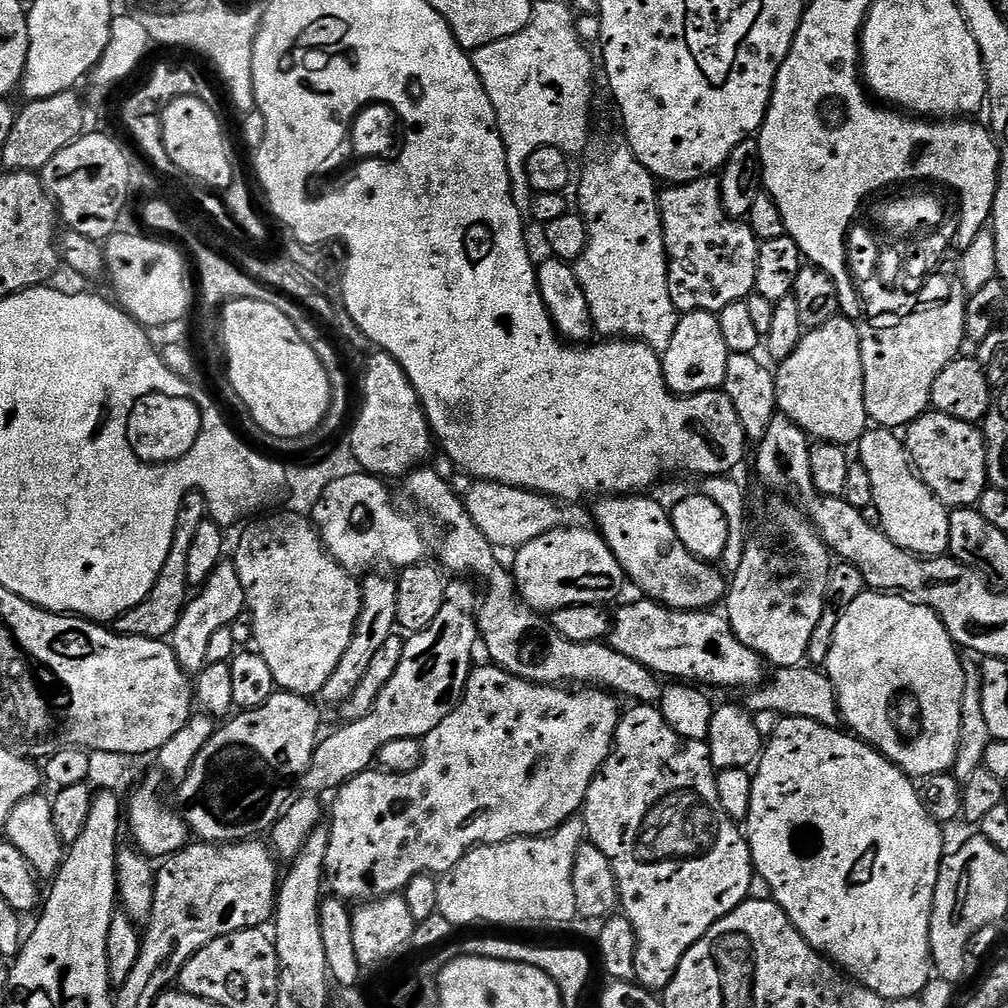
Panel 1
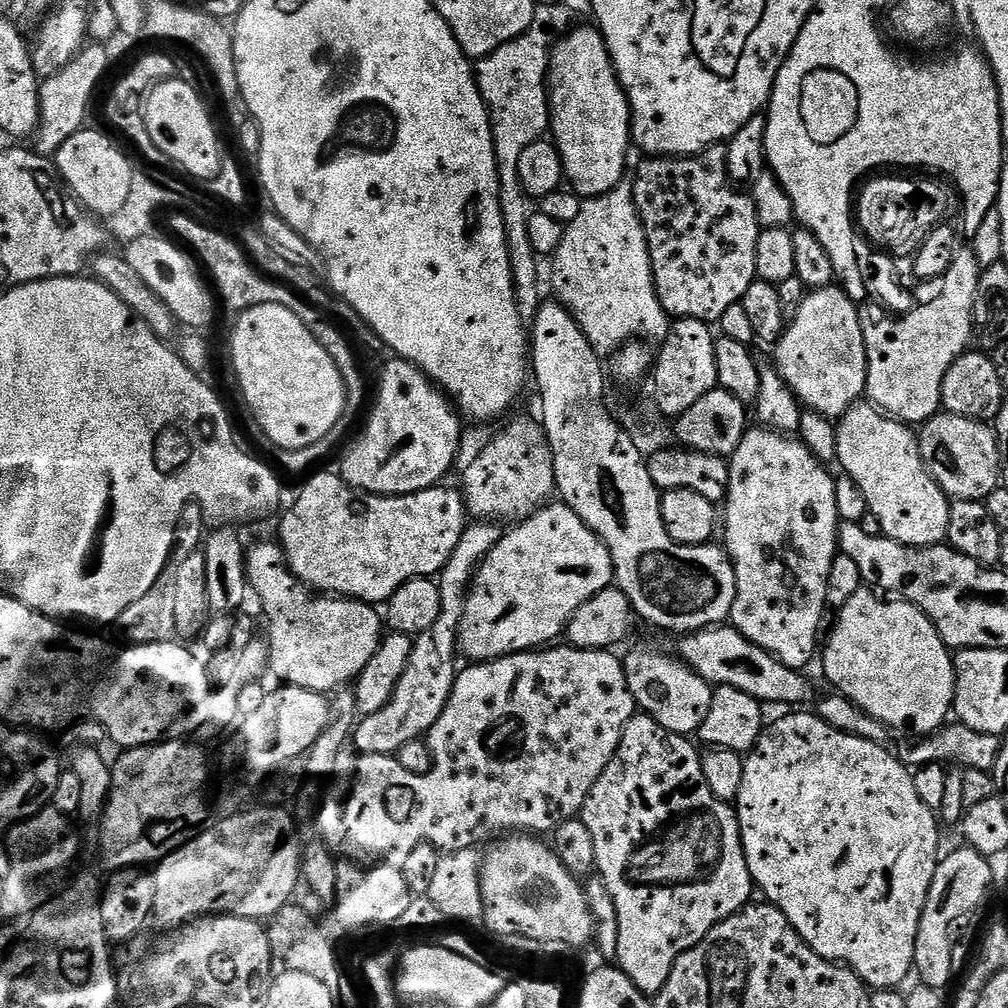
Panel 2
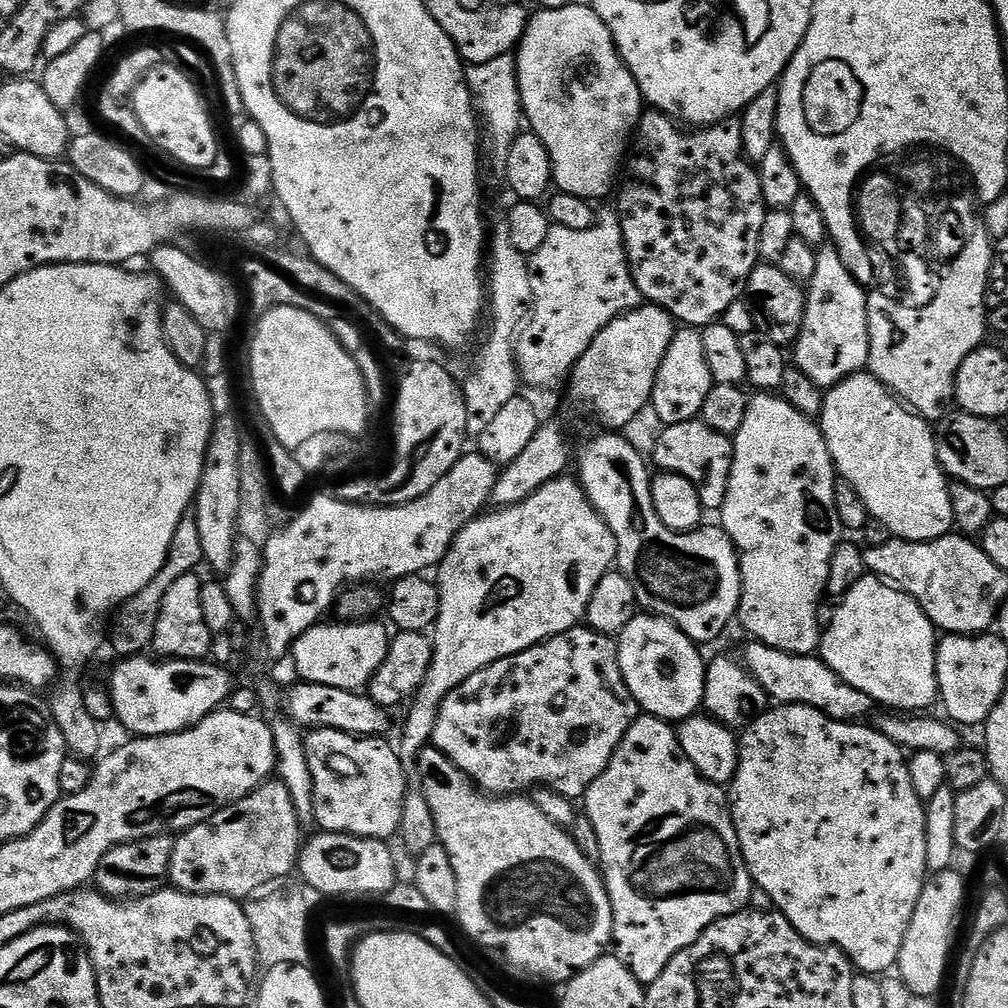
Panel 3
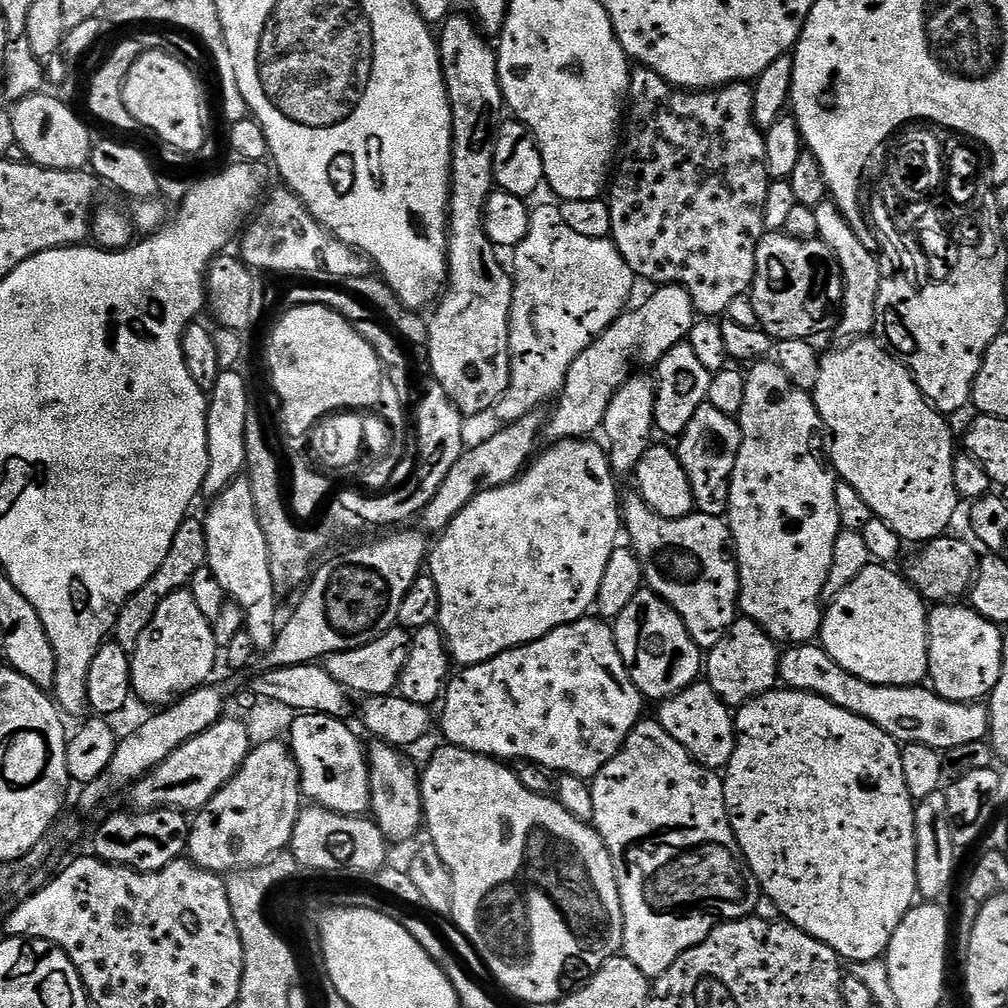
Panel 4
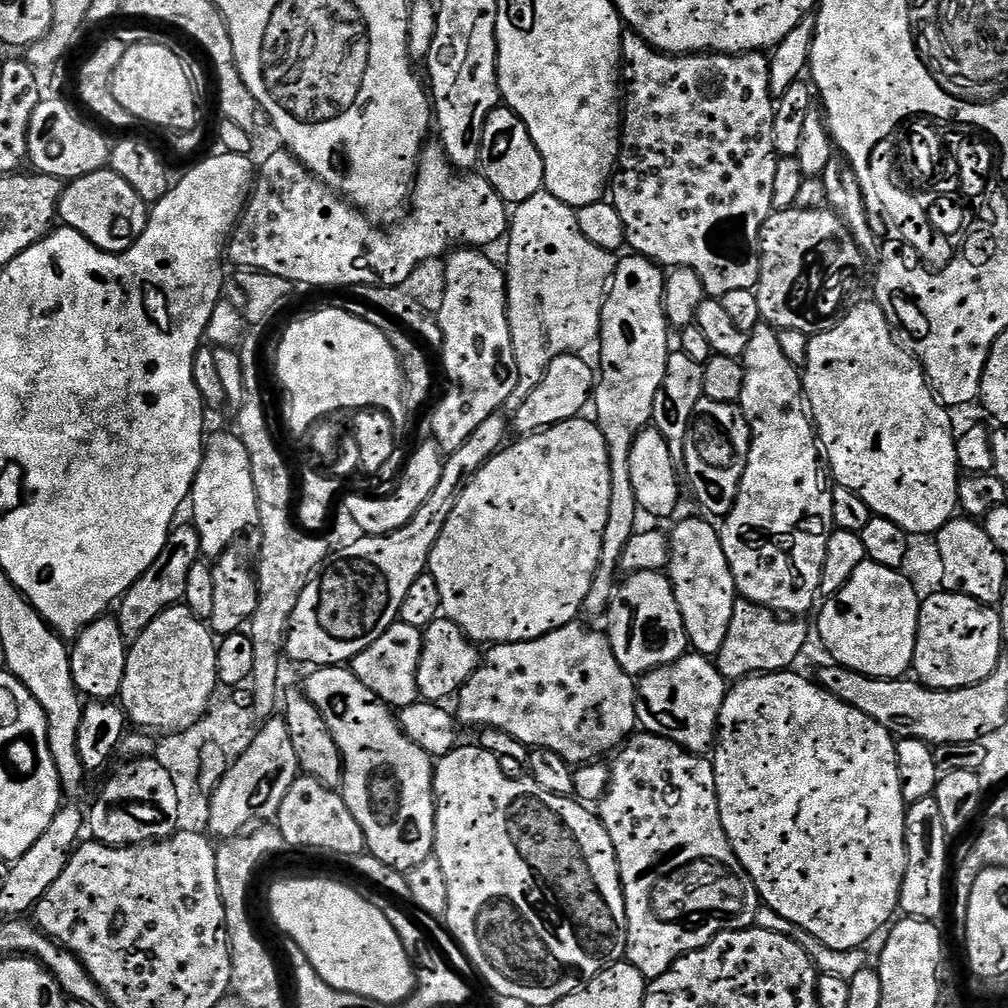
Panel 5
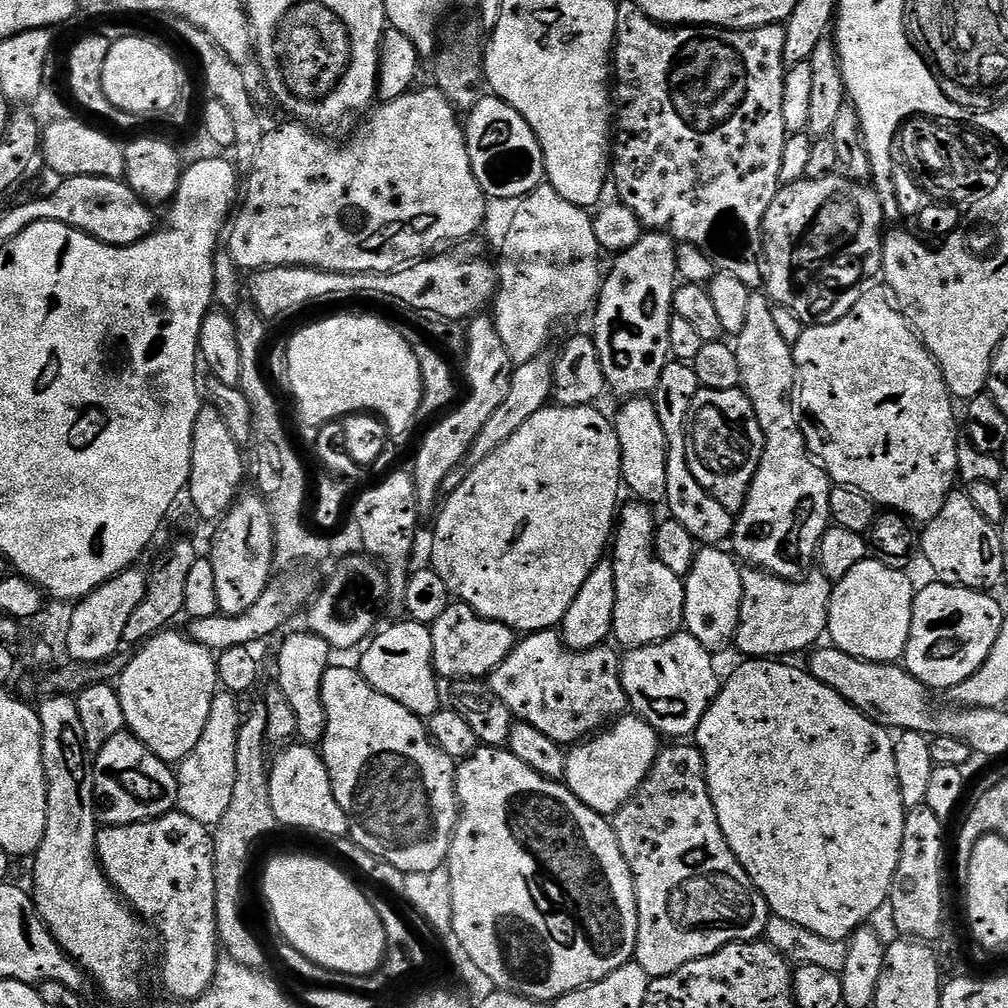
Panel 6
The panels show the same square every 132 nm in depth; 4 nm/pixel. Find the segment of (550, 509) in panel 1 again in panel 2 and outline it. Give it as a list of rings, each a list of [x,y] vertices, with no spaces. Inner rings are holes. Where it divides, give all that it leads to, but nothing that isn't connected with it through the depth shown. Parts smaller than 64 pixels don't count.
[[[535,419],[533,420],[516,420],[513,424],[506,425],[501,432],[497,431],[490,444],[486,446],[486,450],[478,455],[470,469],[462,473],[462,480],[464,480],[462,495],[469,517],[480,522],[501,522],[500,520],[519,522],[525,516],[532,515],[551,497],[548,495],[556,492],[552,451],[548,448],[548,439],[544,436],[543,427]]]

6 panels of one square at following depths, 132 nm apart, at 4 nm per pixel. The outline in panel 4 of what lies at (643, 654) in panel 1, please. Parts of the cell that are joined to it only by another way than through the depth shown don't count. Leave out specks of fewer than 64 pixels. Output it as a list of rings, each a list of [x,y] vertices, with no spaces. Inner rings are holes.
[[[812,642],[789,647],[781,655],[780,680],[788,683],[785,685],[791,691],[813,692],[858,718],[866,718],[901,745],[921,744],[947,750],[966,743],[978,743],[989,735],[988,710],[983,703],[950,702],[928,686],[899,688],[867,684],[862,678],[850,674],[850,670],[842,670],[823,647]]]

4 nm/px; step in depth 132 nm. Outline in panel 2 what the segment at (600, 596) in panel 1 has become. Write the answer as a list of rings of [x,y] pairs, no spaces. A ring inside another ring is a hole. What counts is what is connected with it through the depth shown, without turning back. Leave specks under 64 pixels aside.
[[[563,502],[545,503],[530,516],[525,516],[509,532],[501,535],[500,541],[486,554],[486,558],[476,569],[468,597],[464,603],[464,613],[460,623],[458,648],[472,662],[496,660],[513,652],[527,652],[551,645],[565,635],[569,618],[578,606],[603,588],[613,583],[612,559],[608,547],[597,538]]]

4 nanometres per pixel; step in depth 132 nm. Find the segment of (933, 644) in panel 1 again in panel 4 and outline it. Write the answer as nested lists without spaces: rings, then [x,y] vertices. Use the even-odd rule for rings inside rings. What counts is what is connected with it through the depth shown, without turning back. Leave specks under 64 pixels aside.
[[[873,562],[842,594],[831,597],[832,605],[827,605],[820,621],[818,640],[842,670],[850,670],[867,684],[910,688],[928,675],[929,609],[907,579],[891,570]]]

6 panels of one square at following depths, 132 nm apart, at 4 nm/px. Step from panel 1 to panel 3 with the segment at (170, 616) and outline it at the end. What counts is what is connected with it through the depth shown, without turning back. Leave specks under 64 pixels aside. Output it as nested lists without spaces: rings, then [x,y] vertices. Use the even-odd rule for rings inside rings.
[[[189,510],[178,522],[178,530],[174,530],[174,538],[170,542],[170,550],[162,570],[138,590],[129,600],[116,609],[110,620],[110,640],[112,636],[112,648],[117,652],[117,657],[127,658],[147,653],[152,646],[154,638],[154,626],[158,626],[158,614],[162,610],[162,598],[166,598],[166,590],[178,582],[187,572],[196,572],[204,564],[202,554],[202,538],[198,534],[198,522],[195,511]]]

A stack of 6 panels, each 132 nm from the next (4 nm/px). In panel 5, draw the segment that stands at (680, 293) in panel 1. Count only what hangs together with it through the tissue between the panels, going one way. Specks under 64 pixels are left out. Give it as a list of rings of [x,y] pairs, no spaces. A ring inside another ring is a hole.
[[[628,30],[623,33],[620,41],[620,55],[622,57],[622,84],[626,89],[626,95],[622,100],[622,131],[620,133],[620,158],[618,167],[612,174],[610,181],[610,202],[618,210],[618,218],[622,218],[624,227],[624,238],[627,247],[637,256],[645,256],[648,260],[655,260],[657,264],[665,269],[690,268],[702,278],[702,286],[709,297],[719,298],[726,294],[731,294],[733,290],[753,290],[760,283],[760,231],[766,222],[766,218],[771,216],[774,209],[774,177],[778,171],[780,156],[774,144],[774,114],[776,113],[776,100],[770,90],[770,66],[769,57],[764,52],[741,52],[738,56],[730,56],[727,52],[694,52],[691,54],[669,54],[660,52],[657,48],[651,48],[648,43],[637,36],[635,32]]]

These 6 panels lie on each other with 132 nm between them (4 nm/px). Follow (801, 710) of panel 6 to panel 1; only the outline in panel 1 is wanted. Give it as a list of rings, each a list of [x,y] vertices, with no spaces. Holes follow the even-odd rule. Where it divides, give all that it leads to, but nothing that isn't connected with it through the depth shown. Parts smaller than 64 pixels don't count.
[[[785,716],[775,722],[776,729],[773,730],[772,737],[770,735],[767,737],[754,768],[752,798],[746,821],[746,839],[748,848],[752,852],[755,875],[759,879],[761,876],[768,883],[768,888],[772,891],[769,892],[771,899],[775,900],[788,915],[790,922],[799,930],[802,938],[806,938],[808,945],[831,960],[857,984],[869,988],[886,1002],[919,996],[934,976],[930,950],[930,918],[934,890],[938,886],[940,864],[946,855],[944,836],[940,833],[941,825],[927,812],[927,805],[921,800],[921,793],[913,777],[907,776],[901,768],[890,763],[881,752],[871,748],[855,735],[840,728],[827,728],[810,718]]]

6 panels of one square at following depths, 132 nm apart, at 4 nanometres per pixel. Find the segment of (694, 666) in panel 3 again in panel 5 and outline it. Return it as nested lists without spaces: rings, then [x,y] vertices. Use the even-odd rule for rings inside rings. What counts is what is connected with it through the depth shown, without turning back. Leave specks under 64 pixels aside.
[[[634,572],[619,585],[618,594],[606,613],[606,635],[618,658],[618,666],[626,674],[639,678],[667,664],[673,664],[689,651],[686,626],[682,622],[682,610],[672,589],[672,581],[664,572]]]

